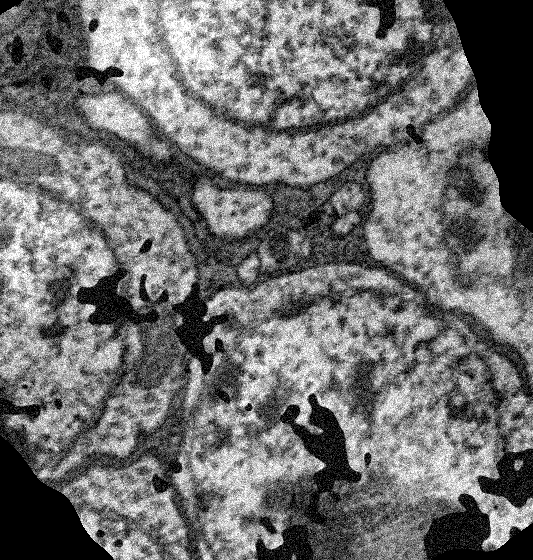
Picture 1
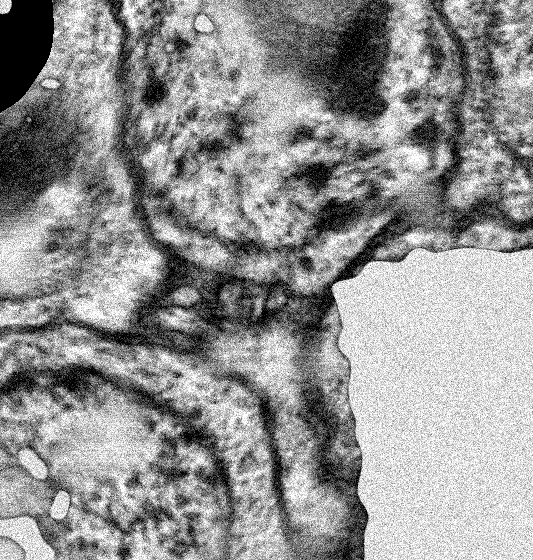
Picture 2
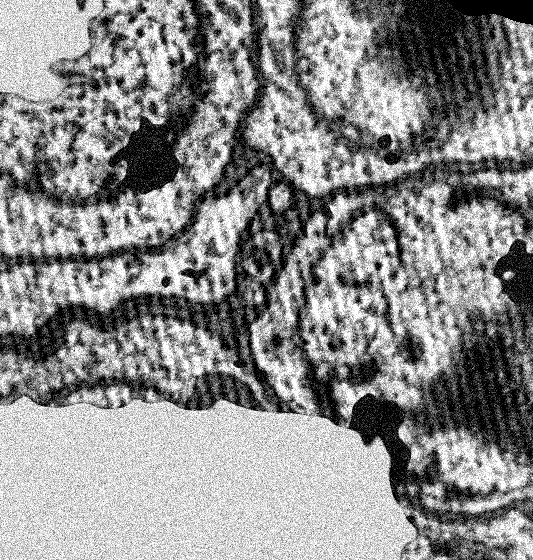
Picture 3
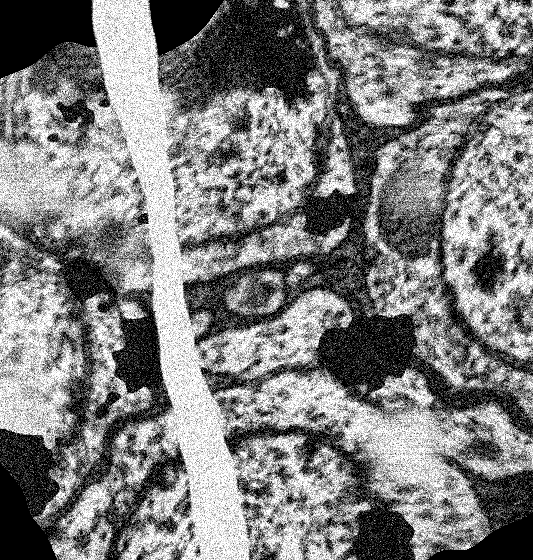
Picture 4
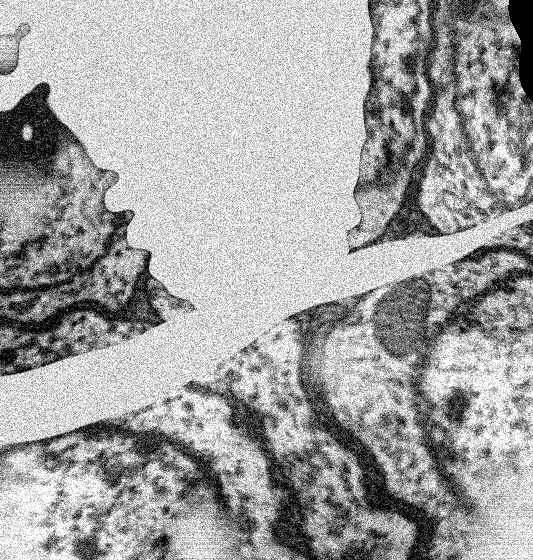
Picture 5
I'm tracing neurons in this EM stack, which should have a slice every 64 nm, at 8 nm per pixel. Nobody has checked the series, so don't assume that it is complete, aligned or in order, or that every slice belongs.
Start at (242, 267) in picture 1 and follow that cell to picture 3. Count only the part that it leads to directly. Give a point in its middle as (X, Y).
(253, 295)

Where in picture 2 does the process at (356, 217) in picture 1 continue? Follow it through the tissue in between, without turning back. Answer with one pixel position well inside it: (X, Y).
(183, 296)

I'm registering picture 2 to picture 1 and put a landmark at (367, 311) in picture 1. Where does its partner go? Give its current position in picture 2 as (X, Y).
(187, 205)

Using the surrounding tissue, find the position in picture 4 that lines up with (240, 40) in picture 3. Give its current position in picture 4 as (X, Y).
(102, 475)

